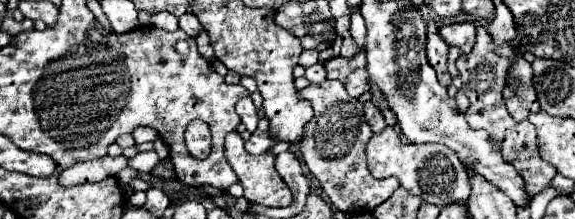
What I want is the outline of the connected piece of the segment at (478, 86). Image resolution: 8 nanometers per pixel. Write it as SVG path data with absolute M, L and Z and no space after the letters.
M483 25L477 27L477 41L475 47L469 55L461 55L457 59L457 69L463 81L463 93L469 97L471 105L465 111L465 119L469 123L469 127L473 129L485 129L489 133L489 137L501 147L501 155L507 163L511 163L521 177L527 183L529 195L539 193L541 189L545 189L553 175L557 173L557 169L553 169L551 163L545 163L537 151L537 135L535 135L535 127L529 121L523 123L515 123L515 119L507 113L505 103L503 103L503 87L505 87L505 79L509 73L509 67L513 65L517 53L513 49L513 45L503 43L503 45L495 45L491 35L487 33L487 29Z

